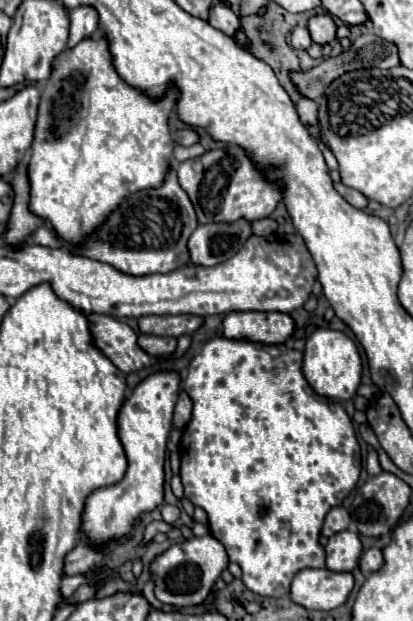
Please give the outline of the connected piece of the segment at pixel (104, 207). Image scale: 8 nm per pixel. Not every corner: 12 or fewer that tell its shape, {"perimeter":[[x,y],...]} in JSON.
{"perimeter":[[109,41],[53,59],[29,211],[81,247],[171,171],[161,99]]}

